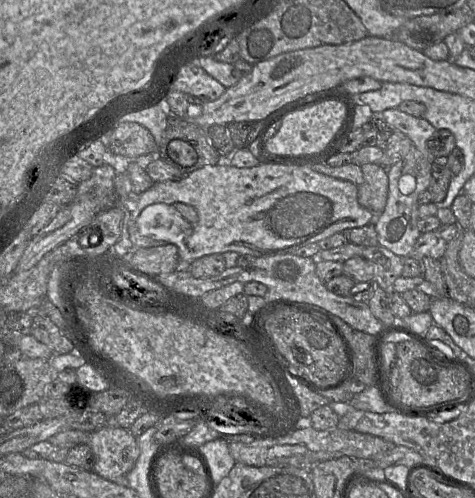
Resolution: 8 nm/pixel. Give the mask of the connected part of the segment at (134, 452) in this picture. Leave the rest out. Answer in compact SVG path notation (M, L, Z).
M114 423L94 431L88 445L94 454L93 471L113 482L124 481L140 455L137 437Z

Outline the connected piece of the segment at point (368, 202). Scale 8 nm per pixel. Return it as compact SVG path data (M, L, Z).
M378 164L361 166L364 182L358 186L358 202L376 216L384 211L388 198L387 168Z

